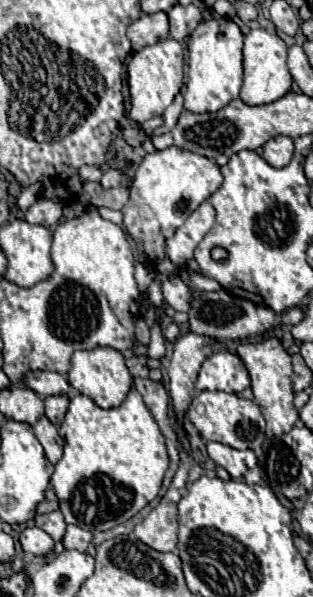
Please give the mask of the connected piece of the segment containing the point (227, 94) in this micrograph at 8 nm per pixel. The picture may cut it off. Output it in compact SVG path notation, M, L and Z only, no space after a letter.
M213 18L209 22L201 22L193 30L189 42L189 80L185 92L185 108L189 112L217 112L231 100L239 98L239 88L243 82L241 48L243 34L229 18Z

